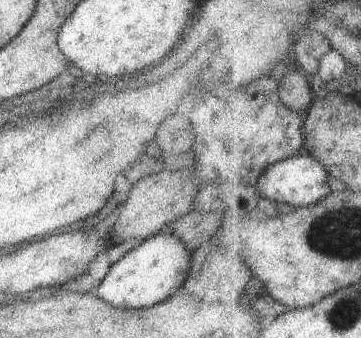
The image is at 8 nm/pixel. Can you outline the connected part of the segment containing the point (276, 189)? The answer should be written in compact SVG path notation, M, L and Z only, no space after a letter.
M305 151L304 154L301 152L272 164L260 176L255 185L263 202L274 204L281 202L281 204L289 204L293 208L311 207L331 194L331 184L327 181L328 175L328 170L324 167L324 164Z

